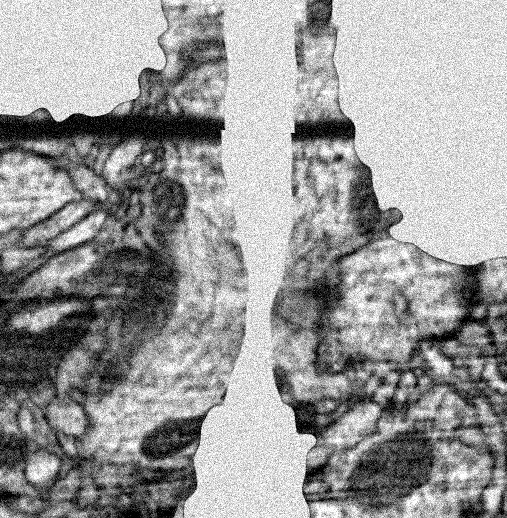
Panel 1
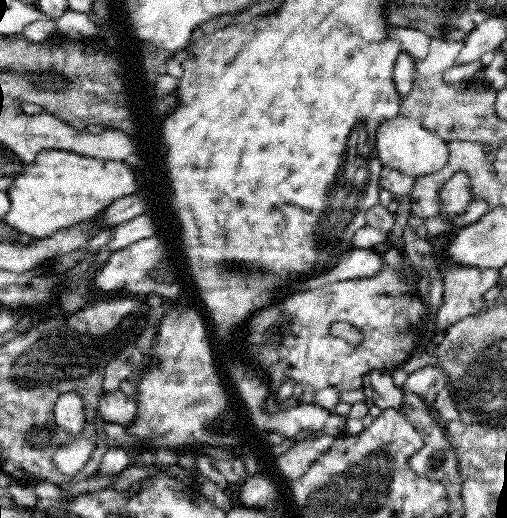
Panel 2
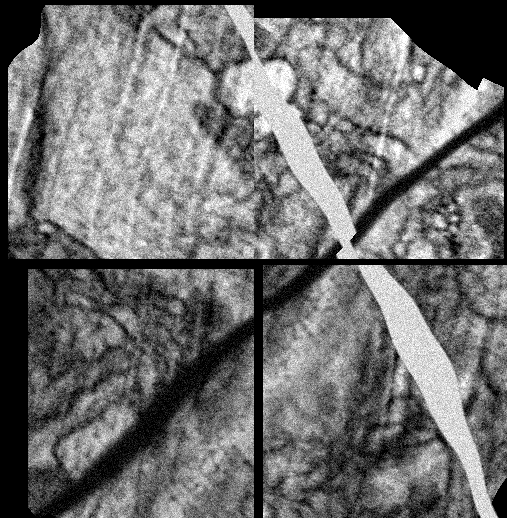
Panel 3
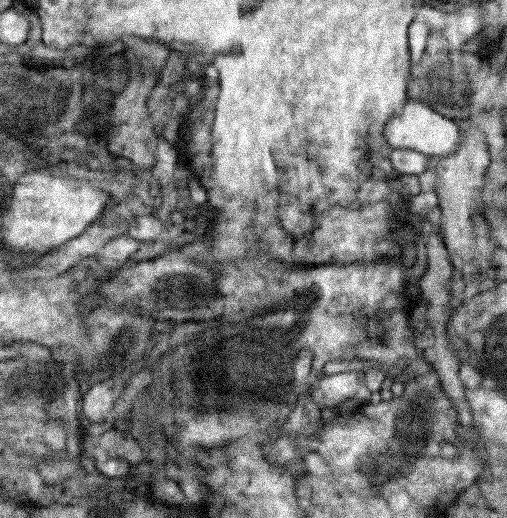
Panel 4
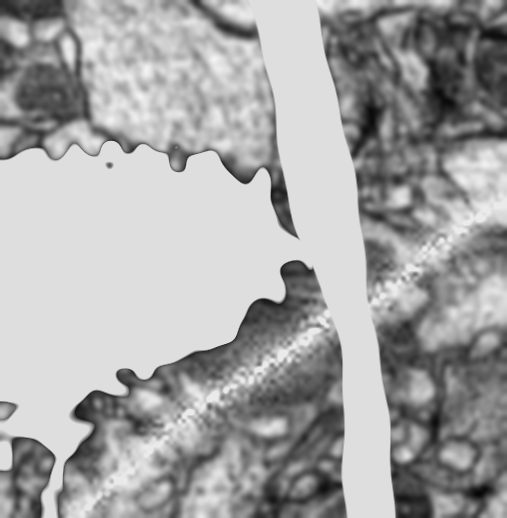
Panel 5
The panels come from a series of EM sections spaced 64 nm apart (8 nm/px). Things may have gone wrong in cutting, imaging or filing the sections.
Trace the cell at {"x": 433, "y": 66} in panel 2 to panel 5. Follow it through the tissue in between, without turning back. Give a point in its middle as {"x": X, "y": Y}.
{"x": 15, "y": 33}

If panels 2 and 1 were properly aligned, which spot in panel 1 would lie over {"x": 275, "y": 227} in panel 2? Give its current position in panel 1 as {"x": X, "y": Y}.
{"x": 327, "y": 187}

